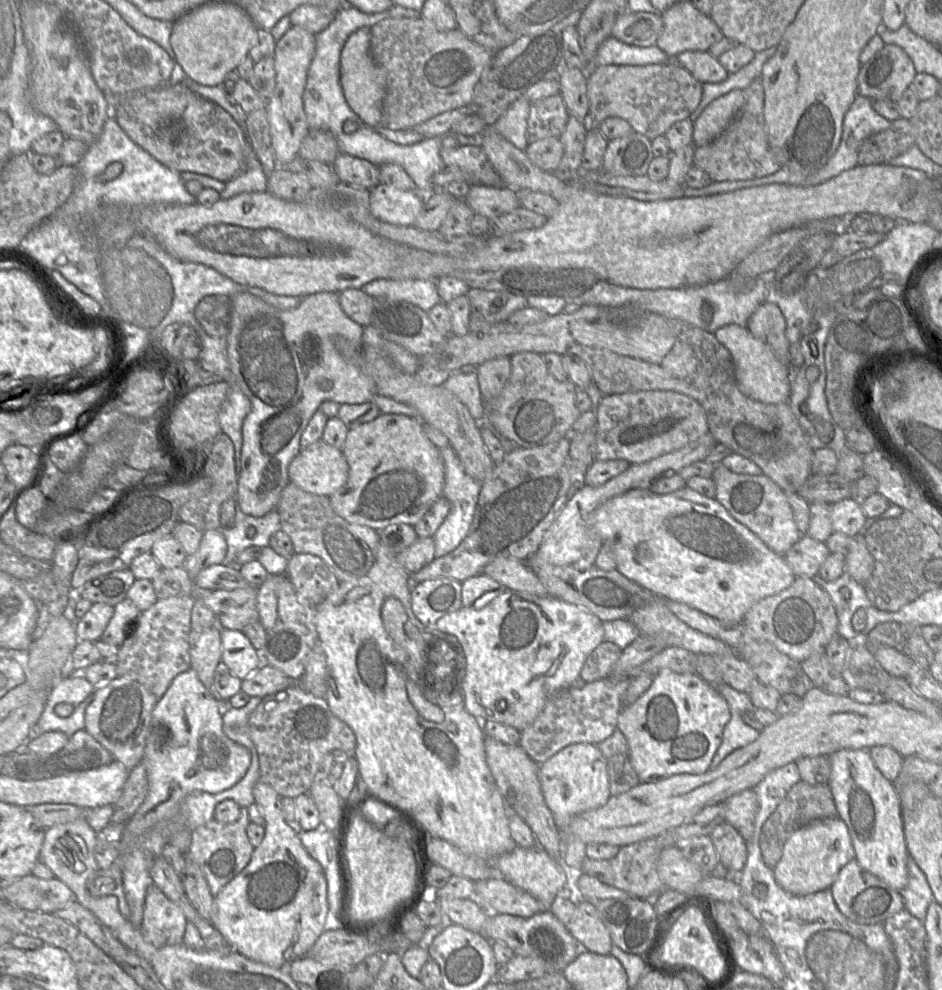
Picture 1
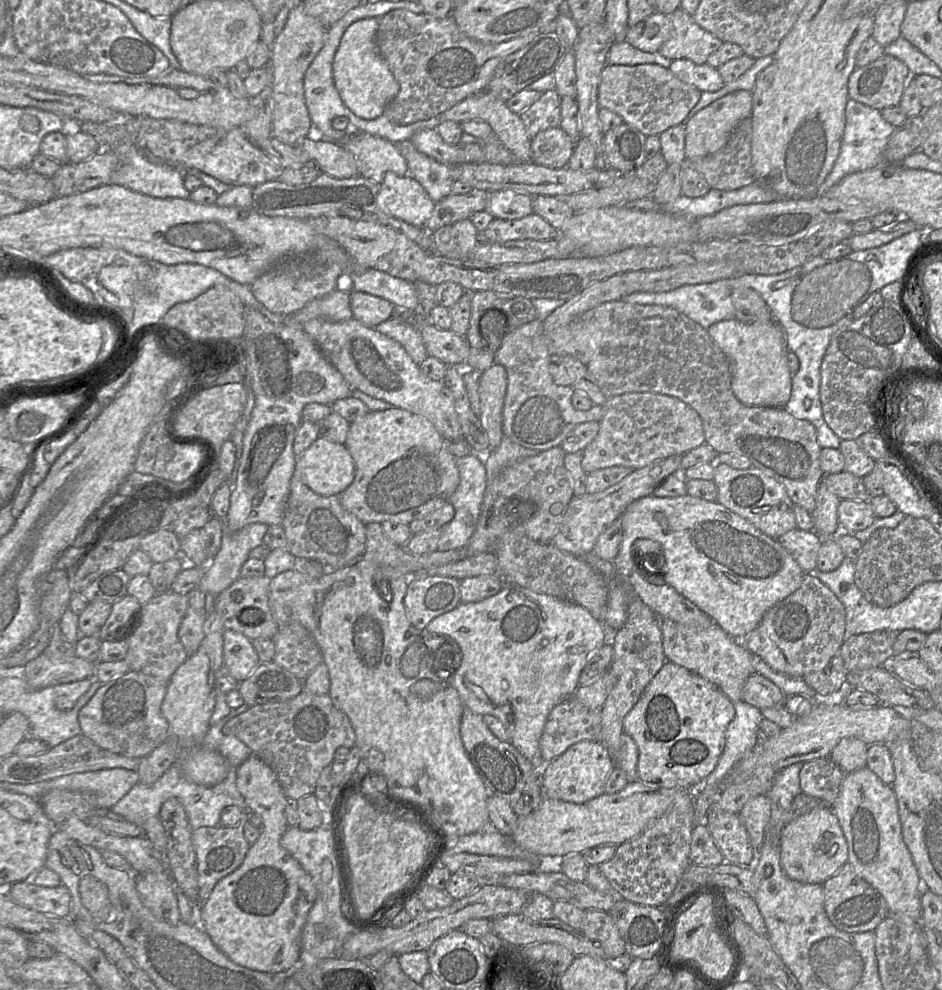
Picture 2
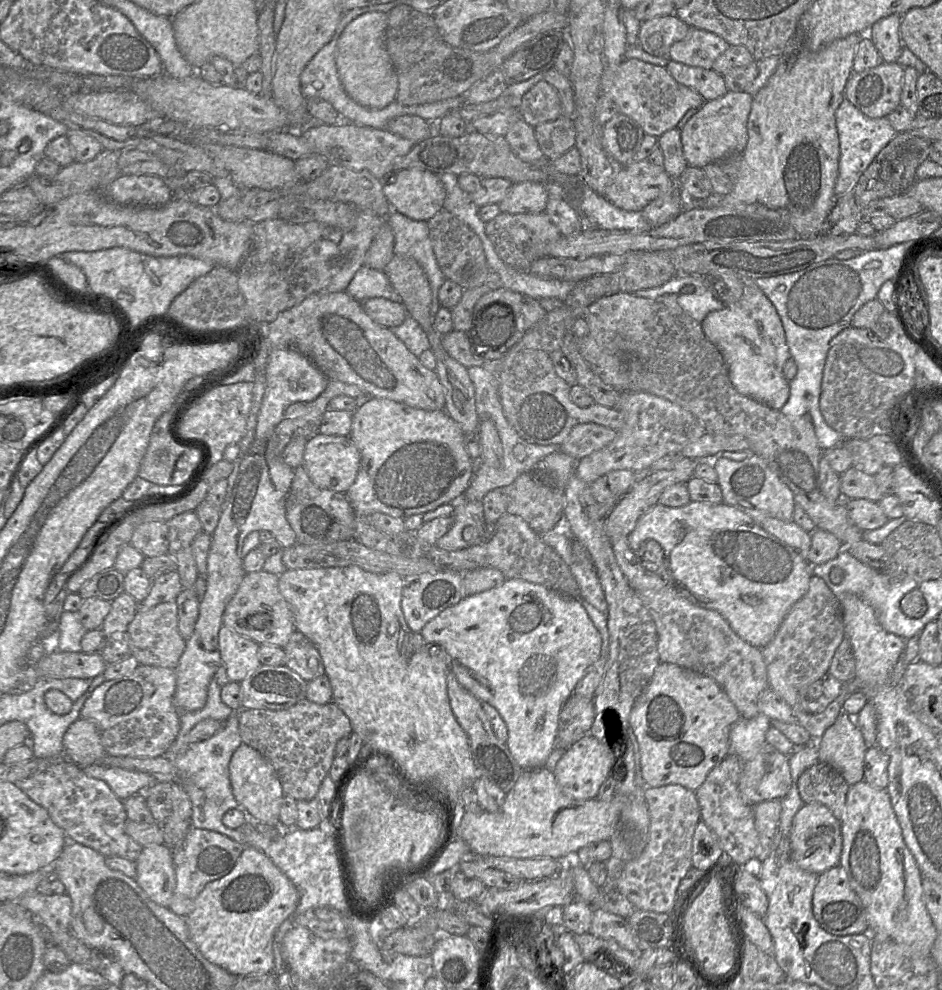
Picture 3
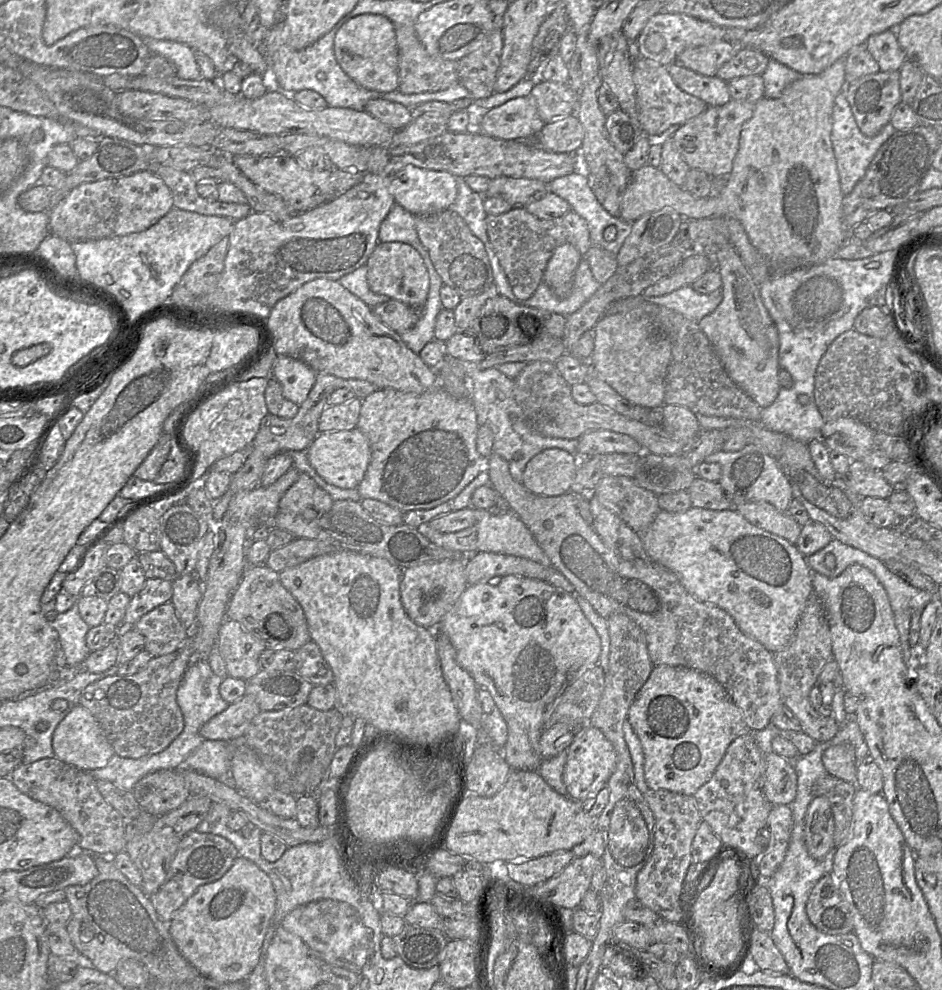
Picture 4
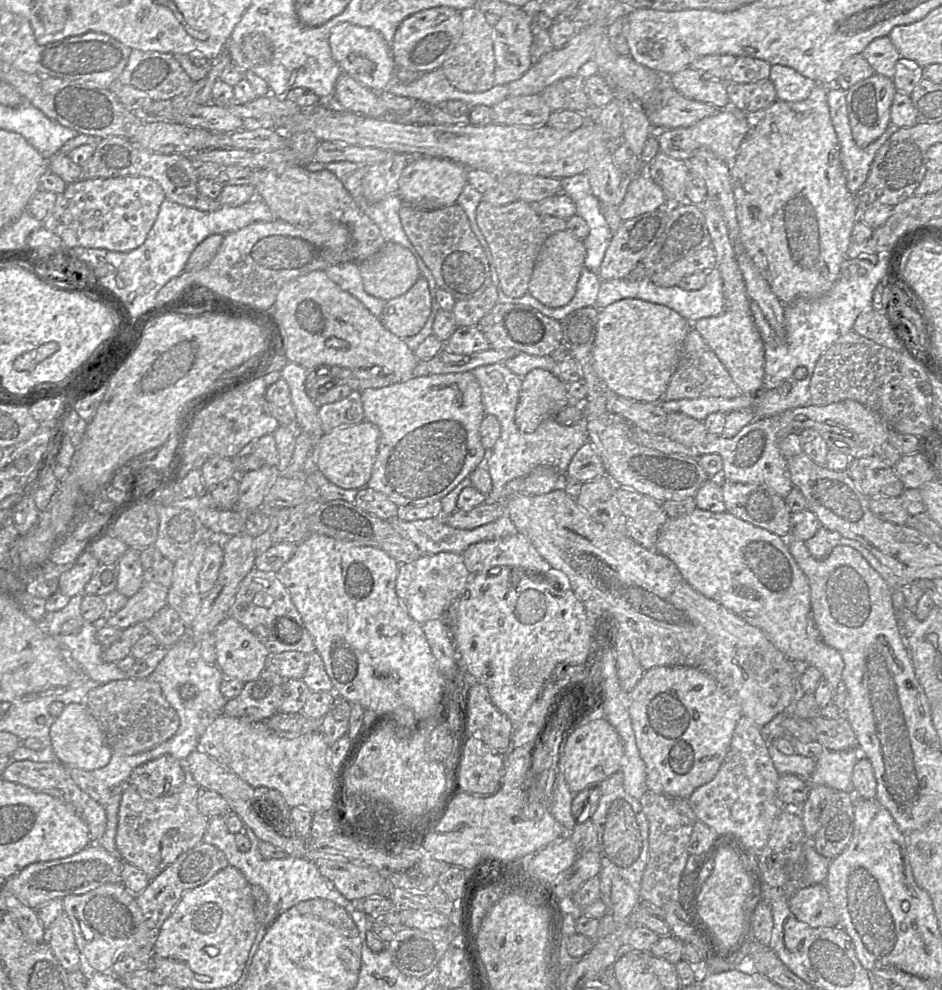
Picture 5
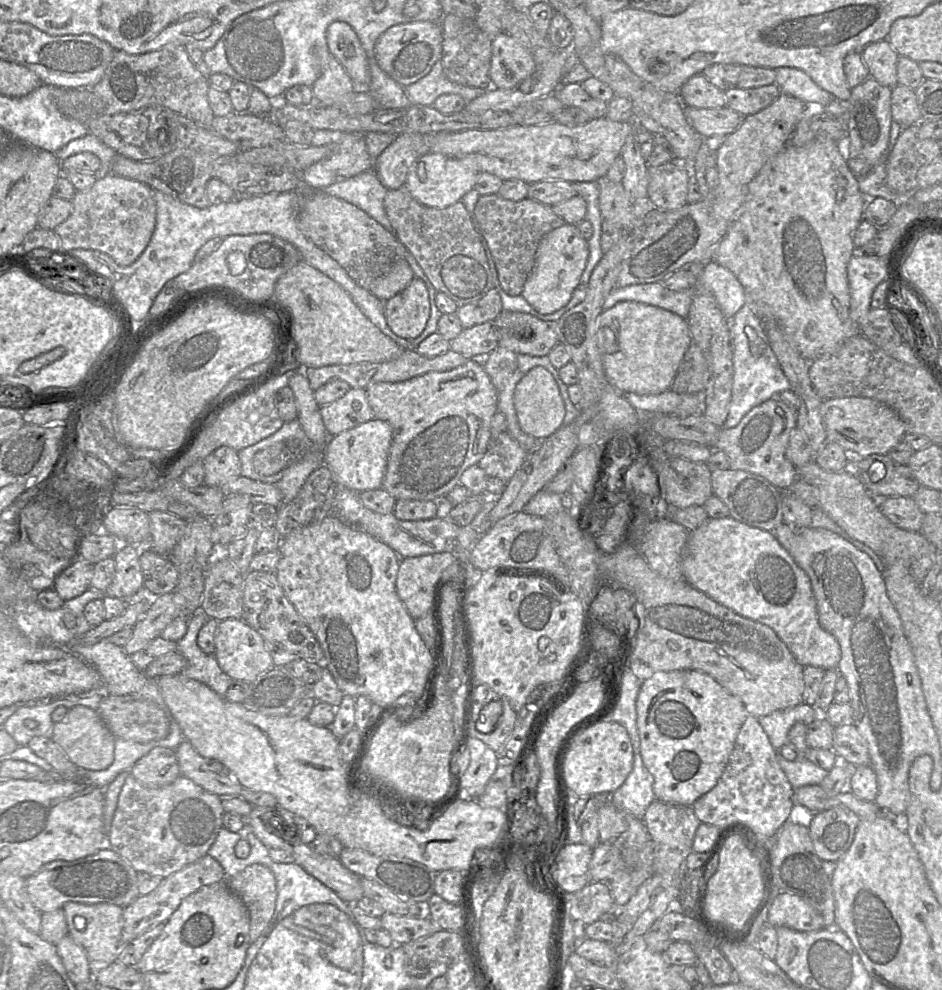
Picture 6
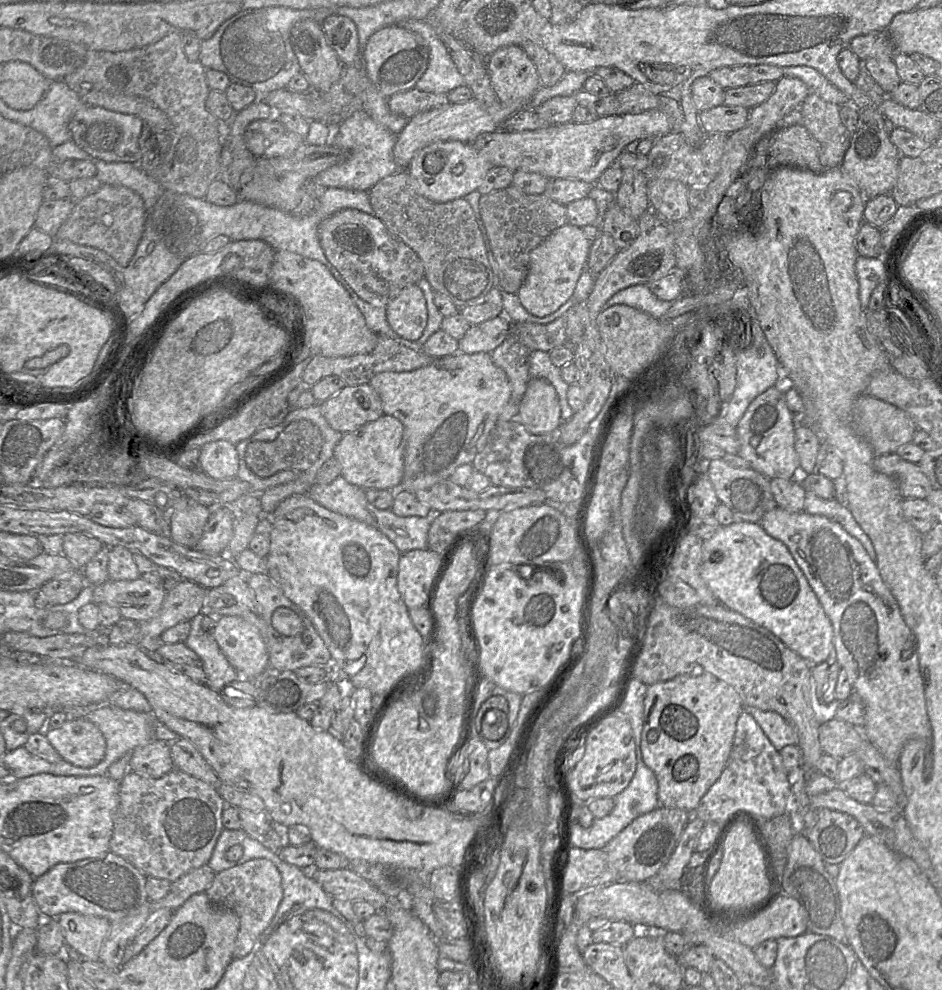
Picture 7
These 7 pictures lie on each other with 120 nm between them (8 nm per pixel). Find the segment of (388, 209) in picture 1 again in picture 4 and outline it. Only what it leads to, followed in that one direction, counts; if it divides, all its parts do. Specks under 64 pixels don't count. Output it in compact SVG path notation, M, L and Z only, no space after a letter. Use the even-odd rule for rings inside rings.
M407 165L390 177L389 191L395 203L414 216L427 216L447 210L458 194L457 178L444 171Z

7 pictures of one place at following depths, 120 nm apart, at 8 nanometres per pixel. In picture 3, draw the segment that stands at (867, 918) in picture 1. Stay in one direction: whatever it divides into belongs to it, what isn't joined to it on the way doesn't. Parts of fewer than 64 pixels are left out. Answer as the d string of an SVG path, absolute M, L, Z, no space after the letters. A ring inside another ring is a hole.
M839 865L818 875L812 898L812 912L819 925L835 936L869 933L866 911Z

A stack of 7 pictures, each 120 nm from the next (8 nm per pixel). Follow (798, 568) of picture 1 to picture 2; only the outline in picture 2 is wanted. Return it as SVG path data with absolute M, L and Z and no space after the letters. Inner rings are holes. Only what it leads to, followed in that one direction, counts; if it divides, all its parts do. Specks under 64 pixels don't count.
M798 528L788 531L778 538L779 543L793 556L805 573L816 568L818 551L823 538L814 531Z

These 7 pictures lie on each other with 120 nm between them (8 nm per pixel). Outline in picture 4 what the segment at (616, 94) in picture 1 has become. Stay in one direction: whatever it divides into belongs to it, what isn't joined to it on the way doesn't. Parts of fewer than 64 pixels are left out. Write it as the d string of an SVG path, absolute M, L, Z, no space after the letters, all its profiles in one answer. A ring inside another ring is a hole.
M642 57L633 59L633 81L636 87L636 100L638 108L638 122L644 134L651 139L661 140L664 132L673 125L683 125L690 119L698 116L708 106L701 99L682 91L673 81L666 66Z

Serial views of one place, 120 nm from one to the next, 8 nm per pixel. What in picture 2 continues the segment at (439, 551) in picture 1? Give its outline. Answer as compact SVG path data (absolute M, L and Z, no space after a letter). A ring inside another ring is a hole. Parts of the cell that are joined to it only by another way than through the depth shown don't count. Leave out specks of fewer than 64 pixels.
M473 452L470 455L456 458L460 482L456 491L449 499L449 502L454 507L455 515L454 518L442 528L437 546L437 550L439 551L465 548L477 527L487 487L487 475L483 463L483 457L482 454L476 454Z

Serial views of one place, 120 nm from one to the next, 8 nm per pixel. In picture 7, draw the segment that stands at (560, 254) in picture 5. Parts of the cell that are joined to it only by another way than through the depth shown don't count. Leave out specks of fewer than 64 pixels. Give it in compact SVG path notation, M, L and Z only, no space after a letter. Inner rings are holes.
M567 223L555 229L530 252L528 275L516 293L522 306L534 316L545 317L565 304L572 297L586 267L590 246L590 241L579 227Z

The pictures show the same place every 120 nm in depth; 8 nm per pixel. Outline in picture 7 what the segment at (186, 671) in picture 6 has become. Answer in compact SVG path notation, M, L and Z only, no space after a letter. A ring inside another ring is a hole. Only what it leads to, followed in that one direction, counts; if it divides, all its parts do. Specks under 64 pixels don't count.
M200 612L190 620L190 633L184 643L200 657L206 674L205 685L220 692L224 686L237 680L239 674L228 662L211 632L205 632L201 627L203 617Z

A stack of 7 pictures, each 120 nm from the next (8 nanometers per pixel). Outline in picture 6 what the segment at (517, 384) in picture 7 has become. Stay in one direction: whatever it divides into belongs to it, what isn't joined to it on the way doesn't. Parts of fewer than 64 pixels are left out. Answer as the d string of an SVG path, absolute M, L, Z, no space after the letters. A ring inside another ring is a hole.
M497 346L489 355L487 355L484 359L481 360L483 362L485 372L490 377L490 380L497 391L497 409L506 417L506 431L510 434L512 438L517 440L519 444L522 446L522 448L526 450L528 453L534 453L535 451L539 450L543 444L544 439L531 437L521 430L514 406L514 392L518 382L532 368L537 366L544 367L554 377L558 385L563 402L565 404L564 424L569 424L573 422L578 416L579 408L576 405L574 405L570 400L568 394L568 386L563 383L559 376L558 370L551 364L549 357L547 355L542 357L536 357L527 354L517 355L516 353L504 347Z

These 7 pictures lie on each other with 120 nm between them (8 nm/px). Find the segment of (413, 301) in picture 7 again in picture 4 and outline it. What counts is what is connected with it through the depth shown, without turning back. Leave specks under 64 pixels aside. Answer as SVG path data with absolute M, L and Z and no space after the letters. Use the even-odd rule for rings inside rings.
M395 299L371 308L386 326L399 335L414 327L421 316L421 308L409 306Z

